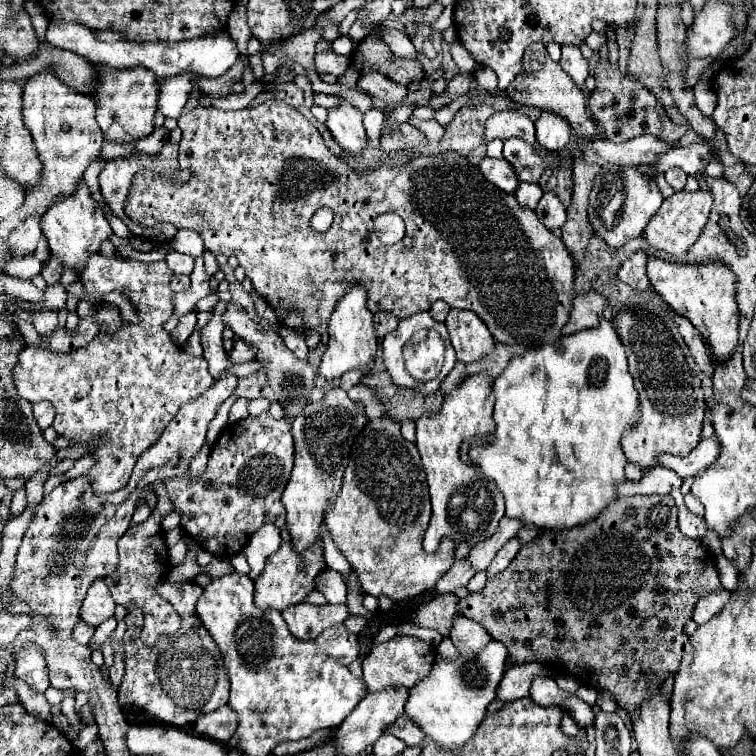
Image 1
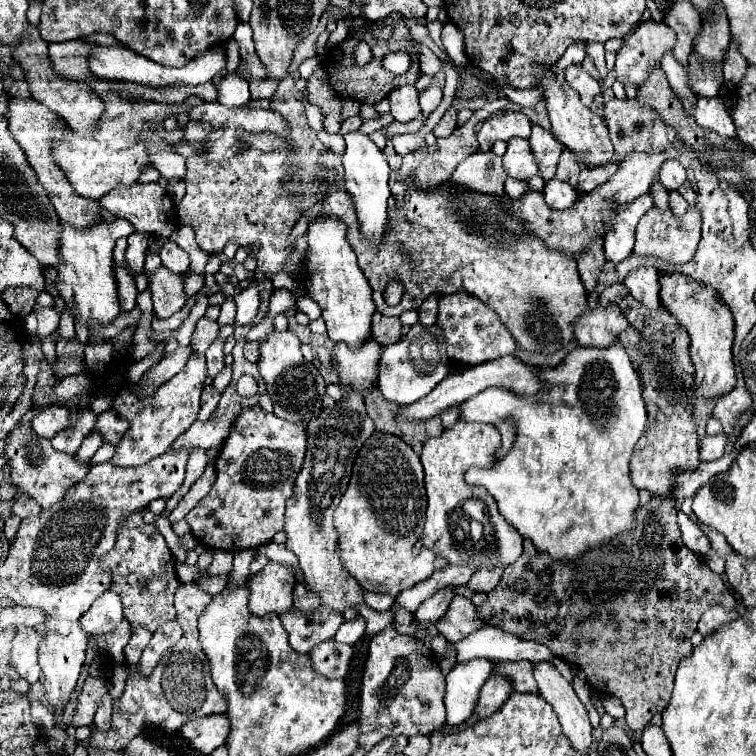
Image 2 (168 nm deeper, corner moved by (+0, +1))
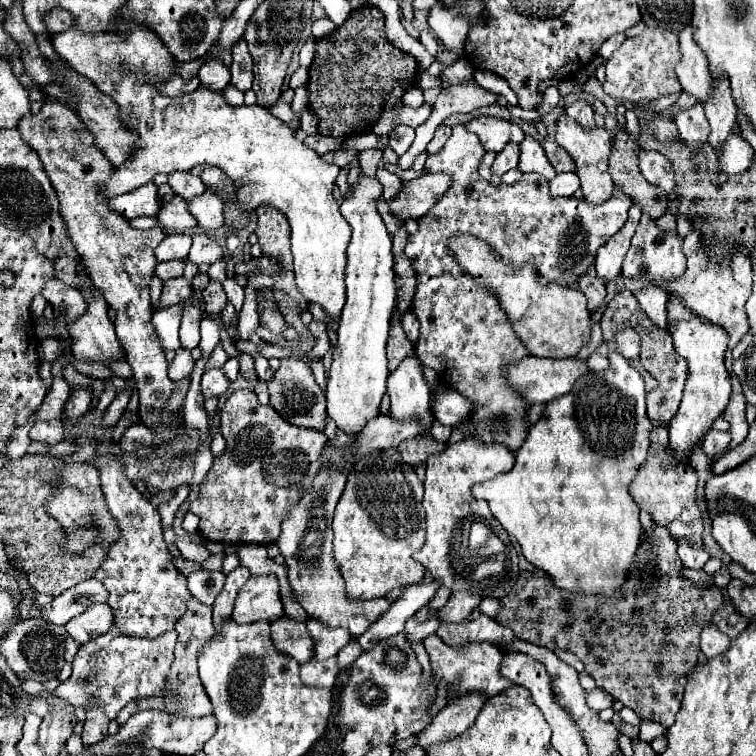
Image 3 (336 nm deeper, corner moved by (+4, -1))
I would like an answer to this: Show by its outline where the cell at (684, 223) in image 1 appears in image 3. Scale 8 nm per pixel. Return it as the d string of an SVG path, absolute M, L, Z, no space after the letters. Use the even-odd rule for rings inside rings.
M646 213L640 217L640 223L636 227L636 233L632 237L632 245L626 253L622 275L624 277L648 277L648 279L676 279L686 271L686 255L682 253L684 239L678 233L666 233L662 231L652 217L646 217Z

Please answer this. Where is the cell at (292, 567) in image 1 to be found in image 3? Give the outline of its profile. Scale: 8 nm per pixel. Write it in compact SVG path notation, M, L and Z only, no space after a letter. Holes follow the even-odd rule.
M276 575L250 577L238 591L232 619L236 623L276 621L284 615Z

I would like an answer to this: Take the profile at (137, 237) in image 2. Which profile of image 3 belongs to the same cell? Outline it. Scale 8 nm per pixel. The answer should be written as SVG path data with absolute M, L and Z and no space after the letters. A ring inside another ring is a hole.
M174 197L174 203L166 203L160 209L160 217L158 217L158 227L164 231L176 231L176 233L186 233L192 227L196 227L196 219L188 213L186 201L182 201L180 197Z

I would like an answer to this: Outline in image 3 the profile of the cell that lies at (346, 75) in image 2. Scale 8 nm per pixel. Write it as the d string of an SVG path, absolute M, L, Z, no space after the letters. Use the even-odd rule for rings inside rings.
M364 5L356 11L352 11L352 19L338 27L332 35L316 39L316 55L310 65L310 83L308 83L308 93L310 93L310 107L318 117L318 127L322 135L332 135L332 137L350 137L358 133L368 133L372 131L372 125L378 121L382 107L384 107L384 97L394 89L400 81L410 81L416 75L416 61L408 53L402 53L390 41L384 37L384 17L374 5ZM360 47L362 57L356 61L354 51ZM368 89L372 91L372 101L362 105L358 99L358 91Z

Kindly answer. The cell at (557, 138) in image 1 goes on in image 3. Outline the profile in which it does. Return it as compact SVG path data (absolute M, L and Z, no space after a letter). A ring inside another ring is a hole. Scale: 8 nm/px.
M526 137L520 143L520 165L518 169L522 173L540 173L544 175L548 181L556 177L554 167L550 165L550 161L546 161L546 153L540 145L540 141L536 141L534 137Z

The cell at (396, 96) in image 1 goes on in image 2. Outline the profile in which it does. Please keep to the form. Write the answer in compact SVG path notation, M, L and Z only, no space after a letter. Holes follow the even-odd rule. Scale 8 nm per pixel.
M404 85L404 87L398 87L394 89L390 95L388 95L390 103L392 103L392 117L396 121L402 121L402 123L408 123L408 121L414 121L420 117L420 107L418 107L418 91L416 87L412 85Z

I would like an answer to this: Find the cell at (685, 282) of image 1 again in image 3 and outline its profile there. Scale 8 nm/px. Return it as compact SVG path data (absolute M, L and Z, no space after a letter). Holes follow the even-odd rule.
M670 295L668 331L674 339L676 353L688 361L688 379L684 387L684 397L680 401L678 413L668 425L670 449L678 453L678 457L688 457L692 447L704 437L712 421L720 417L730 399L730 375L724 367L724 351L728 345L728 337L724 329L718 329L718 325L710 325L710 321L702 321L696 313L690 313L690 309L682 305L682 299L678 295Z

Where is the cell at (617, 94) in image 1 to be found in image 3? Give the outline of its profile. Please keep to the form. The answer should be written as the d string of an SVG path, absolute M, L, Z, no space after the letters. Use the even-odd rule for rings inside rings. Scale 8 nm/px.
M618 131L610 147L610 175L620 191L624 191L632 201L642 203L644 213L652 219L660 219L668 207L668 195L650 185L638 169L638 153L642 151L636 137L628 131Z

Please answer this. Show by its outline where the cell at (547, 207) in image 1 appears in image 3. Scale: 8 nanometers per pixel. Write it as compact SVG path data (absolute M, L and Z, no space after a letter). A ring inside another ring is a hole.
M562 173L550 181L550 195L552 197L572 197L578 187L580 187L580 181L576 173Z

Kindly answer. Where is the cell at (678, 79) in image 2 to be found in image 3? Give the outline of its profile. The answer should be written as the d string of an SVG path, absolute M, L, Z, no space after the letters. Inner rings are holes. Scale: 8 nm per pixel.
M696 103L694 107L676 113L674 123L676 123L678 131L680 131L682 141L686 141L690 145L700 145L700 143L706 143L708 141L710 127L708 127L706 115L702 111L704 111L702 105Z

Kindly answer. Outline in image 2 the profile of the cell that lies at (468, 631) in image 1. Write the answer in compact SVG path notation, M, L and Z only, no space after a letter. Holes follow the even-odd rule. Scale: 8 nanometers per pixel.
M486 625L480 631L470 633L466 639L458 641L458 663L470 659L490 659L490 661L554 661L554 653L536 641L520 639L512 633L506 633L498 627Z

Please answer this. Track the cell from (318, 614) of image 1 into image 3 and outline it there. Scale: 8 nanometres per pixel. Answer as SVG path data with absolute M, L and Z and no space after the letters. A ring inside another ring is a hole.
M280 617L272 625L272 641L278 651L298 659L298 663L310 661L314 657L314 639L310 637L306 623Z

